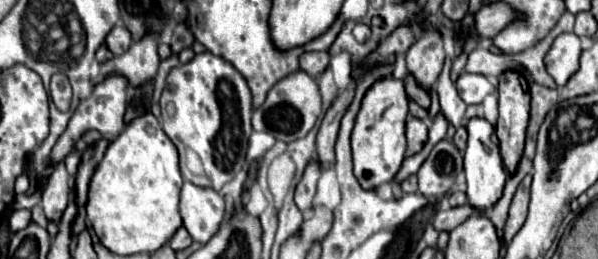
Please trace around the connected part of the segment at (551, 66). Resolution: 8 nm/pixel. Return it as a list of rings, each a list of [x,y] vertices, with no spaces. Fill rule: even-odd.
[[[563,33],[553,41],[549,53],[545,55],[545,69],[555,79],[557,87],[563,87],[579,69],[579,55],[581,41],[575,33]]]

